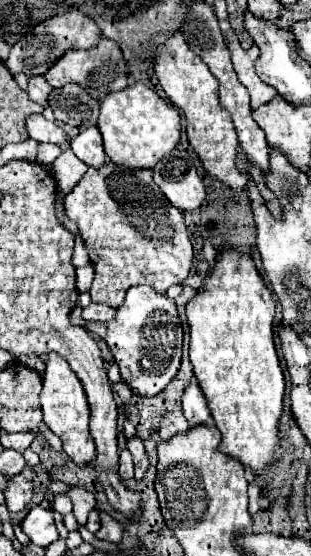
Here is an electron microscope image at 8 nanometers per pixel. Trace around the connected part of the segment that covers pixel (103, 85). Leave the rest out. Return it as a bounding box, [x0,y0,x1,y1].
[44,38,126,100]

